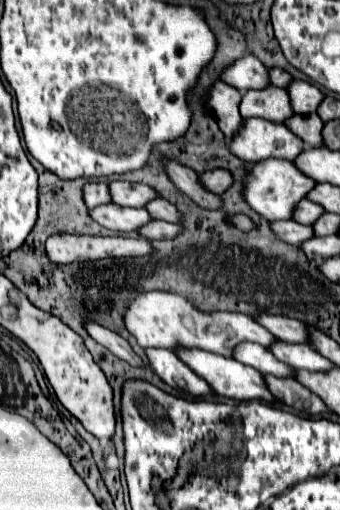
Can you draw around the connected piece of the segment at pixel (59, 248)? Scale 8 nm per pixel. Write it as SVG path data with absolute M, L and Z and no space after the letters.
M57 234L47 238L47 256L55 264L83 262L97 258L121 258L121 256L147 256L153 254L153 244L147 238L99 238L99 236L75 236Z

